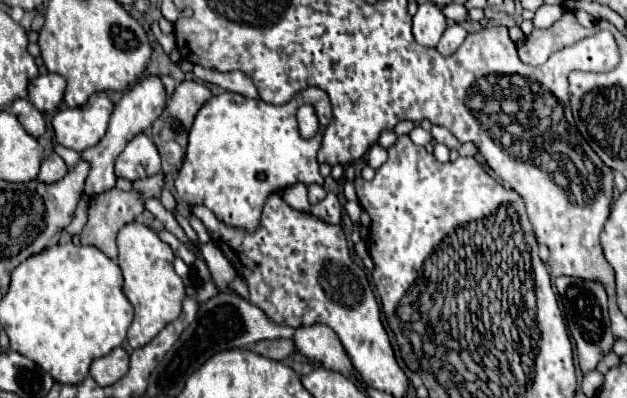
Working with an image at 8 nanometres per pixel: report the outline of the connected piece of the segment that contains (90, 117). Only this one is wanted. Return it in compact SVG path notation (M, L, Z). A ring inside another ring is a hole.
M99 91L93 93L83 107L59 111L53 117L57 143L79 153L97 145L107 131L113 107L115 103L111 101L109 93Z

